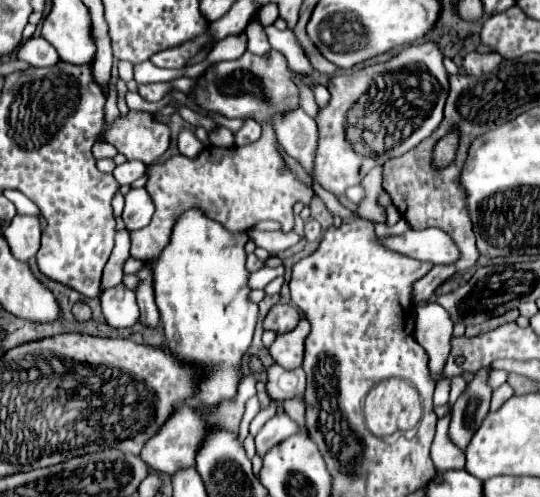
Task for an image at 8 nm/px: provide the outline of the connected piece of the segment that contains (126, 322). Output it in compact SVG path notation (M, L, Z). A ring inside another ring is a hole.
M124 284L104 290L100 294L100 300L102 300L104 318L114 328L130 328L140 316L138 304L136 304L136 294L134 294L134 290L126 288Z

